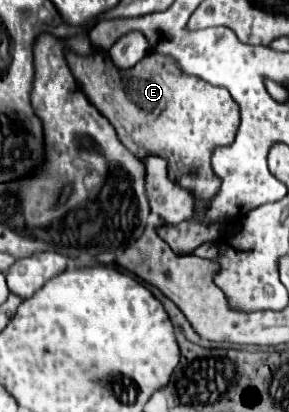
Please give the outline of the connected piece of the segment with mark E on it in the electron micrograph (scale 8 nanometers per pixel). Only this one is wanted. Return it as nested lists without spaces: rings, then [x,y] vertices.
[[[67,49],[67,63],[89,101],[111,121],[123,145],[137,157],[159,155],[167,161],[171,181],[191,189],[203,209],[217,189],[219,179],[211,171],[211,151],[217,145],[231,145],[239,129],[239,105],[223,87],[189,77],[167,57],[145,55],[139,65],[131,69],[115,69],[109,53],[93,49],[91,55],[81,57]]]

